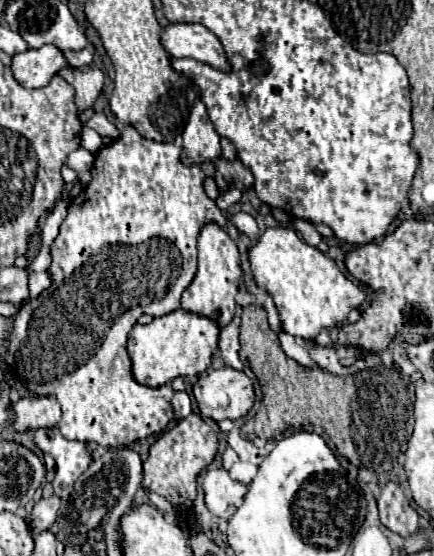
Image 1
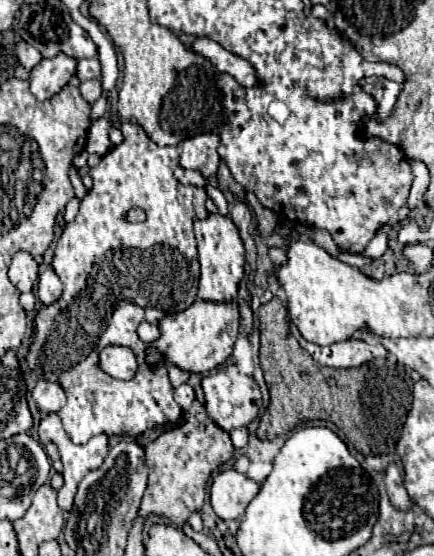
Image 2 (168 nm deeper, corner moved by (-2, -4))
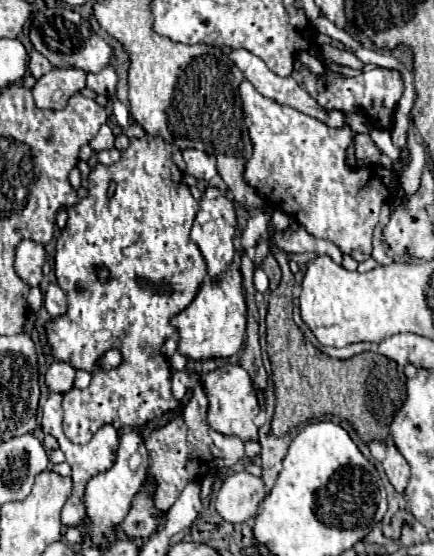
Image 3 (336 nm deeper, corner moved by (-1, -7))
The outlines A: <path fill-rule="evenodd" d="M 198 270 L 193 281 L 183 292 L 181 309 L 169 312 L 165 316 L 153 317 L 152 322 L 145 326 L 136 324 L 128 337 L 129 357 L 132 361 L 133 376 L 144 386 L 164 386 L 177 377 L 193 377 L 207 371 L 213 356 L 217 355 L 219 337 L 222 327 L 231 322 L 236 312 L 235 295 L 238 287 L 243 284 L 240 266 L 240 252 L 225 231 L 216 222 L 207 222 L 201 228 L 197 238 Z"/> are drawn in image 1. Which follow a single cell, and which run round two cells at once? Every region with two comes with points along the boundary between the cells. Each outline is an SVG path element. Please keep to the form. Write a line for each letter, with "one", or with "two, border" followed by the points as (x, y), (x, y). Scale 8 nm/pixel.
A: two, border (181, 309), (187, 309), (210, 317), (222, 326)

